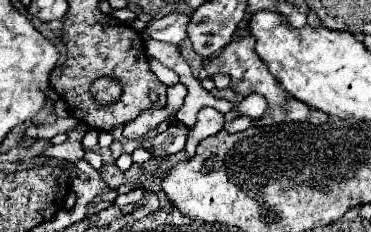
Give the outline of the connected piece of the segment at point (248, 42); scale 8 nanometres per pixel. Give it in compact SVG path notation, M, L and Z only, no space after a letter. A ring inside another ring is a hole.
M237 36L233 42L229 42L223 52L219 52L217 58L209 58L205 60L205 70L209 74L215 74L215 72L223 72L223 74L229 74L231 76L231 88L235 88L239 92L239 96L249 96L251 92L257 92L257 94L263 94L269 102L269 110L265 114L265 118L261 120L255 120L255 124L263 126L263 124L277 124L281 120L285 120L283 116L283 102L287 100L287 92L283 92L283 88L279 86L279 82L273 78L273 74L269 74L269 70L265 68L265 64L261 62L261 58L255 54L253 50L253 36Z

